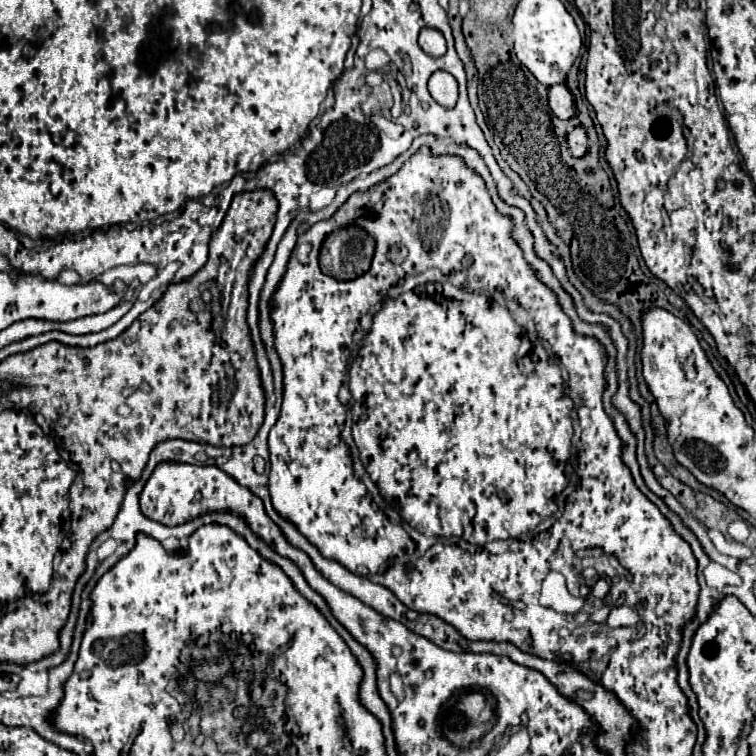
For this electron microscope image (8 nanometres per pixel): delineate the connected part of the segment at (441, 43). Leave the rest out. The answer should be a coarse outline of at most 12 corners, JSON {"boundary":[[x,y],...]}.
{"boundary":[[422,29],[418,43],[430,57],[446,53],[440,31]]}

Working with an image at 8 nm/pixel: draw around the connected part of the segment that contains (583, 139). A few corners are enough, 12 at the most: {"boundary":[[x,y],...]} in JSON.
{"boundary":[[580,125],[568,133],[572,157],[586,153],[588,137]]}

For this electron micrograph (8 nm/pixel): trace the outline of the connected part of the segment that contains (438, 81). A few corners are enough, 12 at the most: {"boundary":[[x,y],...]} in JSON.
{"boundary":[[436,71],[428,89],[436,103],[452,109],[458,83],[450,73]]}

